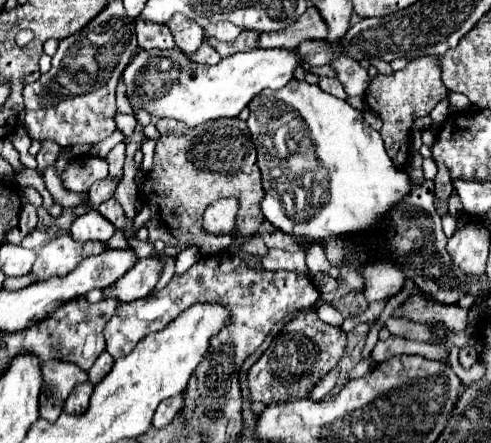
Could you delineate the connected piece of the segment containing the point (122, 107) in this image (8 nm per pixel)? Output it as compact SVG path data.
M122 76L119 79L118 85L117 85L117 89L116 89L116 107L117 107L117 111L120 113L124 113L124 114L131 114L134 115L134 111L127 99L126 96L126 86Z

